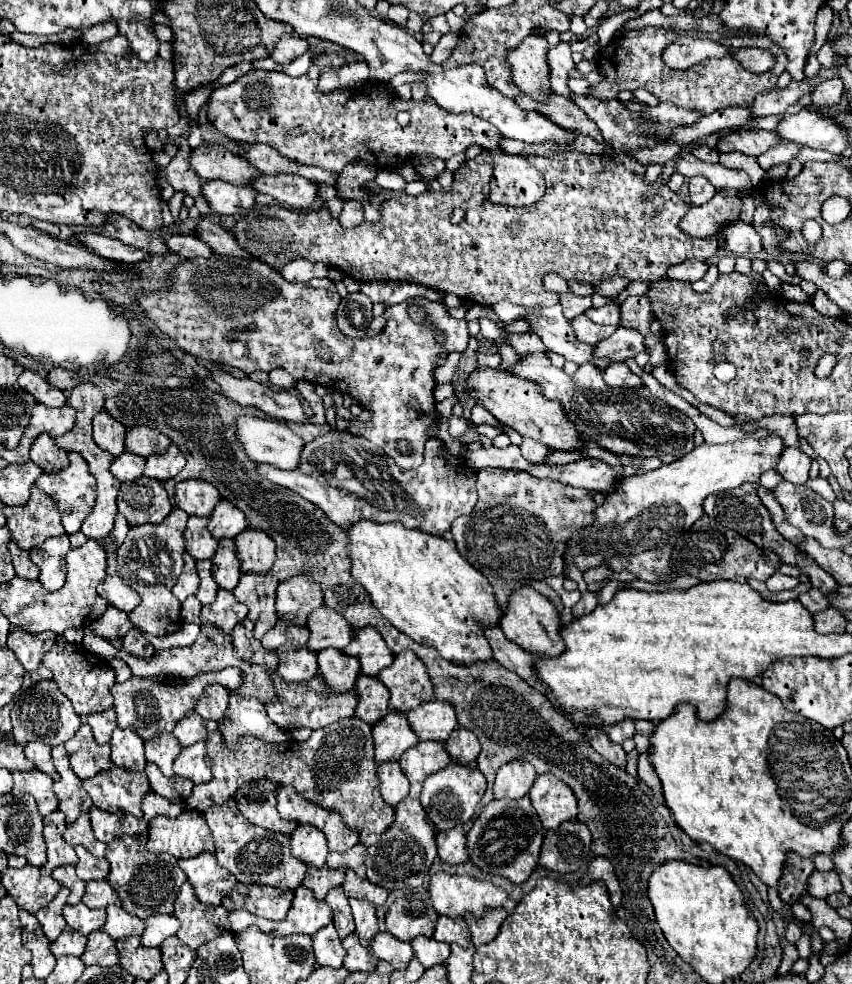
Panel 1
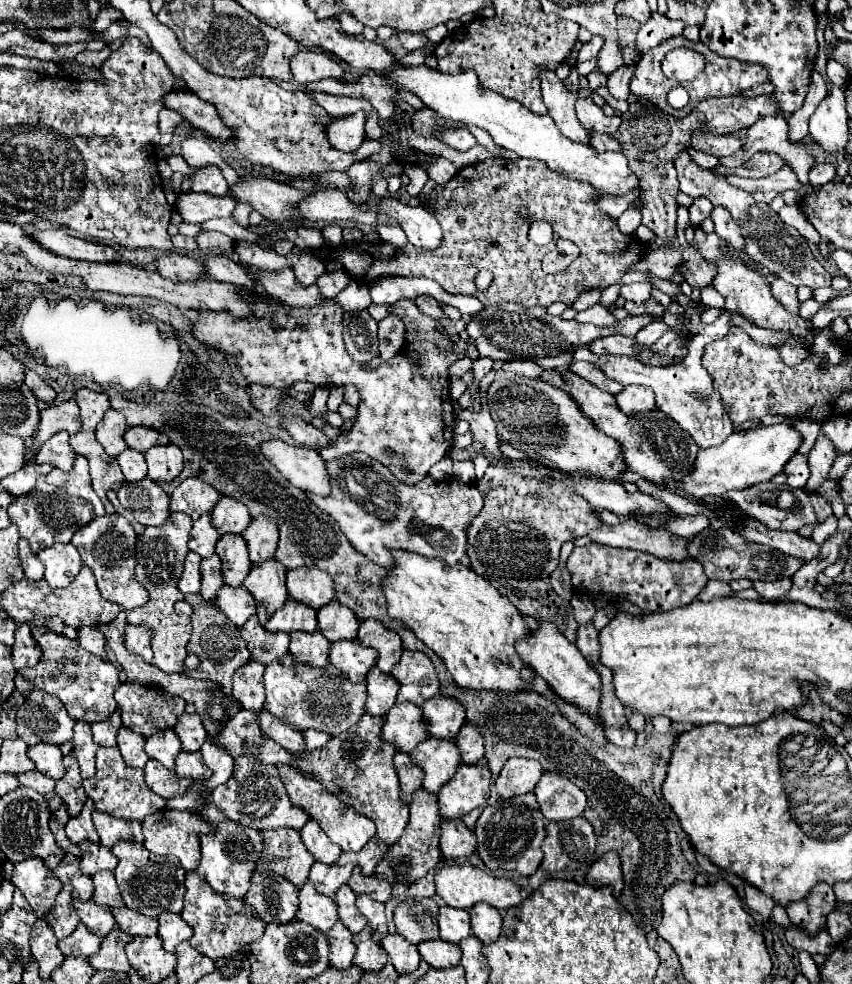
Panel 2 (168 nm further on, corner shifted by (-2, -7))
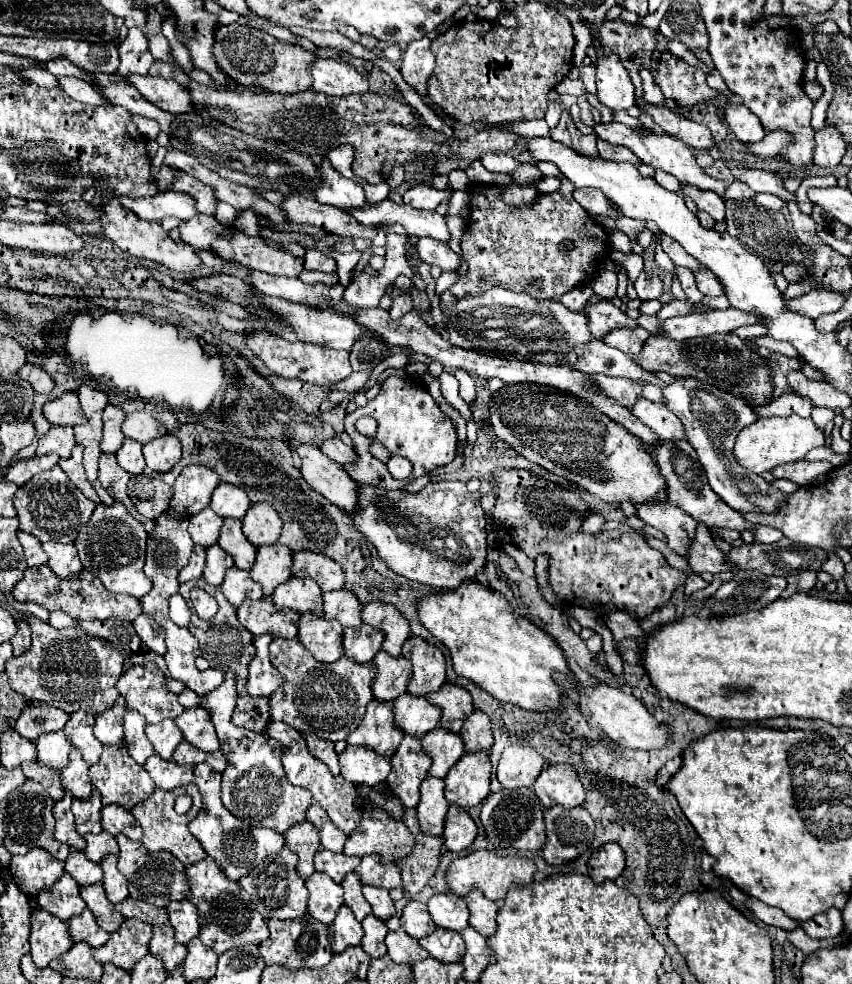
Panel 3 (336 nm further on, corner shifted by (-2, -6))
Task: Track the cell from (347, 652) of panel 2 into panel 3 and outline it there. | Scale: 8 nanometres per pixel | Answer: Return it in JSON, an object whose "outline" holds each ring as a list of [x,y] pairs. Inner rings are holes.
{"outline":[[[366,624],[362,628],[346,628],[342,640],[344,656],[358,664],[366,664],[380,652],[382,640],[384,634],[376,632],[374,628],[368,628]]]}

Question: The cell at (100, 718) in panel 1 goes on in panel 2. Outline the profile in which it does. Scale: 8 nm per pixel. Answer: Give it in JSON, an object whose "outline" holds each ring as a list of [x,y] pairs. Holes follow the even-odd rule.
{"outline":[[[116,709],[108,721],[100,721],[100,723],[92,723],[92,735],[94,735],[94,743],[100,747],[114,747],[116,745],[116,733],[122,725],[120,719],[120,709]]]}

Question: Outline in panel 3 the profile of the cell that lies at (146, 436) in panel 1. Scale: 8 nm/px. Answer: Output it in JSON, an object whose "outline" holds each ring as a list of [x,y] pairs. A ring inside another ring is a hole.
{"outline":[[[136,412],[136,414],[126,416],[126,420],[122,424],[122,432],[124,432],[126,438],[136,440],[140,444],[146,444],[154,438],[160,438],[160,436],[168,434],[166,428],[146,412]]]}

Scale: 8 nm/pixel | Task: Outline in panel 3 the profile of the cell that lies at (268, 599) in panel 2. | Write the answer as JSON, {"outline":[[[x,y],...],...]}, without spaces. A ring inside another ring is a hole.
{"outline":[[[272,544],[258,548],[256,562],[250,570],[250,578],[258,582],[264,590],[264,598],[270,598],[276,586],[290,580],[290,566],[292,554],[282,544]]]}

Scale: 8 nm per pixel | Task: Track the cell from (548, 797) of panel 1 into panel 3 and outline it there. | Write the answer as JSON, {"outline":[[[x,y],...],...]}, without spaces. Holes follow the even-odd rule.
{"outline":[[[566,764],[546,766],[534,784],[534,792],[546,808],[552,808],[556,804],[562,808],[576,808],[584,804],[582,782]]]}

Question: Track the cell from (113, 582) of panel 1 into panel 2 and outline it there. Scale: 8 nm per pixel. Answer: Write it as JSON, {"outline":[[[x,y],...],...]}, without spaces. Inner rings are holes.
{"outline":[[[118,513],[104,515],[104,517],[90,521],[72,539],[72,545],[78,549],[82,561],[92,569],[102,597],[106,601],[122,605],[124,611],[140,607],[148,601],[148,591],[144,587],[140,587],[140,583],[136,581],[136,573],[134,573],[136,541],[138,541],[138,535],[136,535],[134,527],[128,523],[126,517],[122,517]]]}

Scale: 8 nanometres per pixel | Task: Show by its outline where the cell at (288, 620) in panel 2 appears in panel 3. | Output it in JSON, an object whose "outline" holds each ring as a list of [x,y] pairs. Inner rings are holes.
{"outline":[[[290,578],[288,584],[276,588],[272,602],[278,610],[290,608],[298,614],[312,612],[314,616],[322,614],[322,592],[314,580],[294,580]]]}

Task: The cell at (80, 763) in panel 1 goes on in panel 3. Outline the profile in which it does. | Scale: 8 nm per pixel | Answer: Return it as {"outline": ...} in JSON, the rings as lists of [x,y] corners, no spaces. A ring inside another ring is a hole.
{"outline":[[[74,712],[68,724],[64,726],[66,736],[70,738],[72,746],[82,752],[82,758],[88,766],[94,766],[102,754],[102,744],[94,738],[92,726],[94,726],[94,716],[86,712]]]}

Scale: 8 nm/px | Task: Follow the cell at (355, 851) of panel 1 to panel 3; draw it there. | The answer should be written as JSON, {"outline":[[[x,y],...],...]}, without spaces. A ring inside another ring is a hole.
{"outline":[[[364,806],[360,828],[356,828],[356,832],[352,832],[346,840],[342,854],[360,858],[378,854],[384,864],[390,864],[402,856],[408,856],[412,846],[414,836],[402,822],[392,820],[386,812],[380,812],[380,808]]]}

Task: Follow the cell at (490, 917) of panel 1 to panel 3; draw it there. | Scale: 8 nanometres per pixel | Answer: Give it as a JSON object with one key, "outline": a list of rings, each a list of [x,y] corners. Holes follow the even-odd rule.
{"outline":[[[476,890],[466,896],[466,904],[470,910],[470,926],[476,928],[482,936],[490,938],[496,932],[498,904],[488,900],[482,892],[476,892]]]}

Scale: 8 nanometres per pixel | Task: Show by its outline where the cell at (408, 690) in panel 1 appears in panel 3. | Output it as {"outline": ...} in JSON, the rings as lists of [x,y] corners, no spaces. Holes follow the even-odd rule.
{"outline":[[[410,636],[402,646],[402,656],[412,662],[408,694],[428,696],[446,682],[446,660],[440,648],[418,636]]]}

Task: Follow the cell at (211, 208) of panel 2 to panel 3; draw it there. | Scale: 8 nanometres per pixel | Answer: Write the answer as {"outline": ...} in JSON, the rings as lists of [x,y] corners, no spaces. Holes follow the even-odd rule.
{"outline":[[[174,190],[158,192],[152,198],[140,198],[140,200],[132,200],[132,198],[124,196],[124,198],[120,198],[120,202],[144,220],[160,222],[168,216],[176,216],[180,220],[190,220],[192,216],[198,214],[196,200],[192,200],[192,196],[188,196],[184,192],[174,192]]]}

